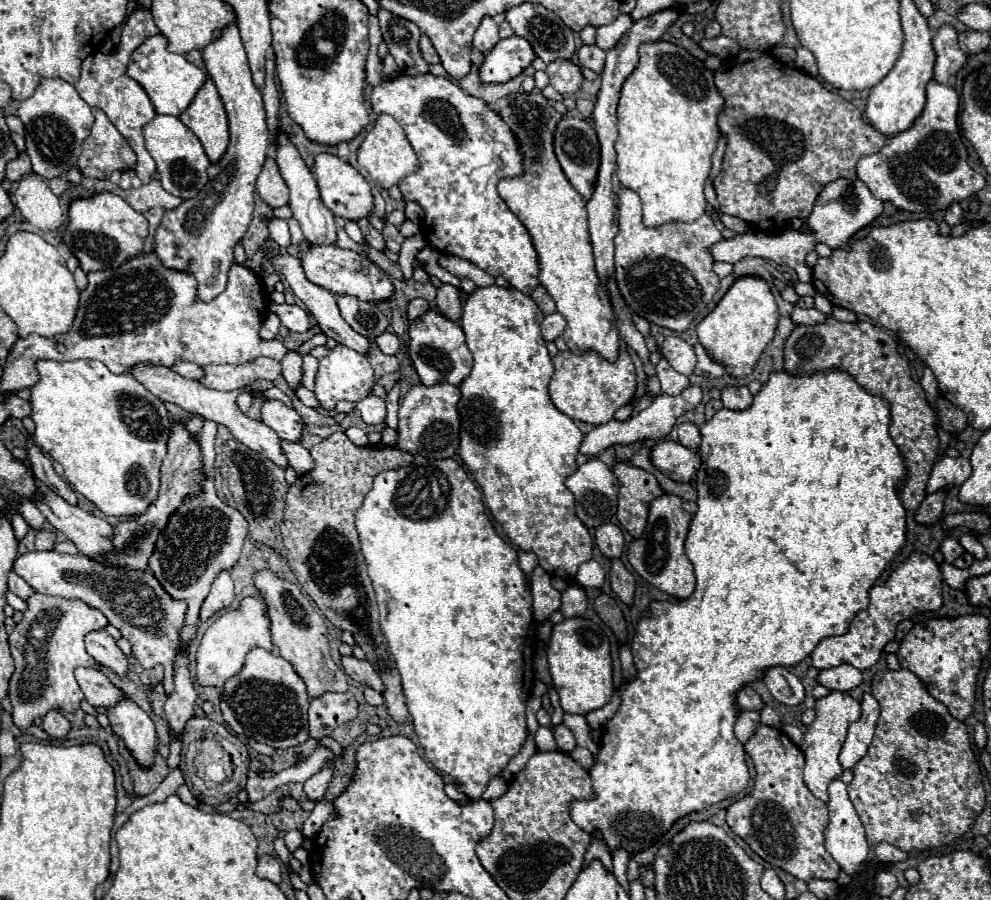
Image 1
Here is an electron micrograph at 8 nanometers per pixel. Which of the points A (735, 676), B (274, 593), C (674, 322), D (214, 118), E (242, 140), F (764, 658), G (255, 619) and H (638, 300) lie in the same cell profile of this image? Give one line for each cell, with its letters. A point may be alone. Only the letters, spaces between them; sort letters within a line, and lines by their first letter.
A F
B
C H
D
E
G

